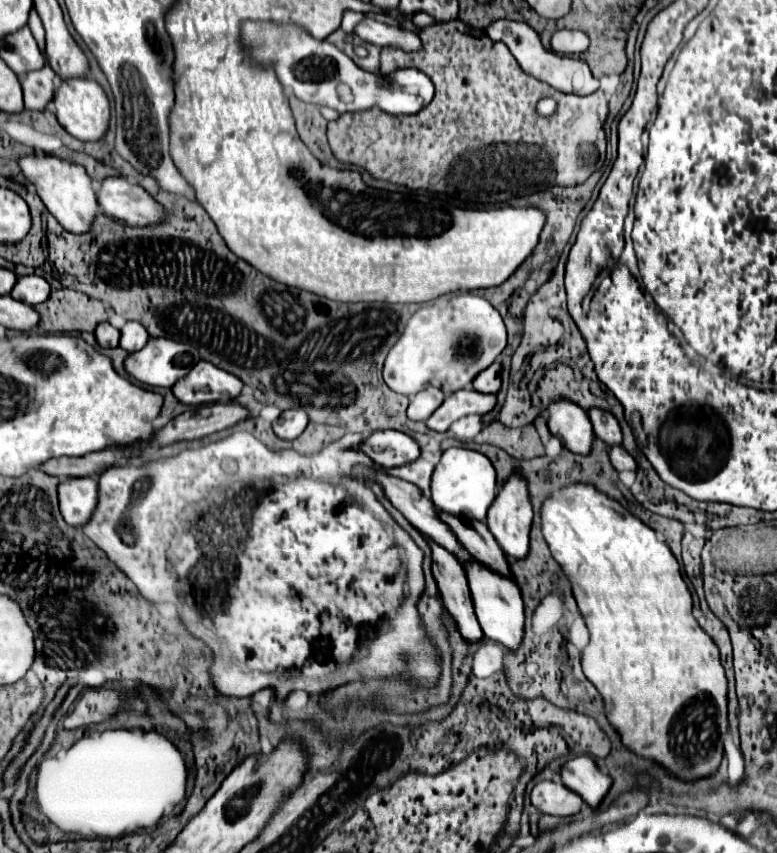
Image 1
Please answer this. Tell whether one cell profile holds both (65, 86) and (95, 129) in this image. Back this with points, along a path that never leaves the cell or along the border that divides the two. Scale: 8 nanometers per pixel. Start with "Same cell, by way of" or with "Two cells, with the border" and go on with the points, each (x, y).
Same cell, by way of (87, 121)

